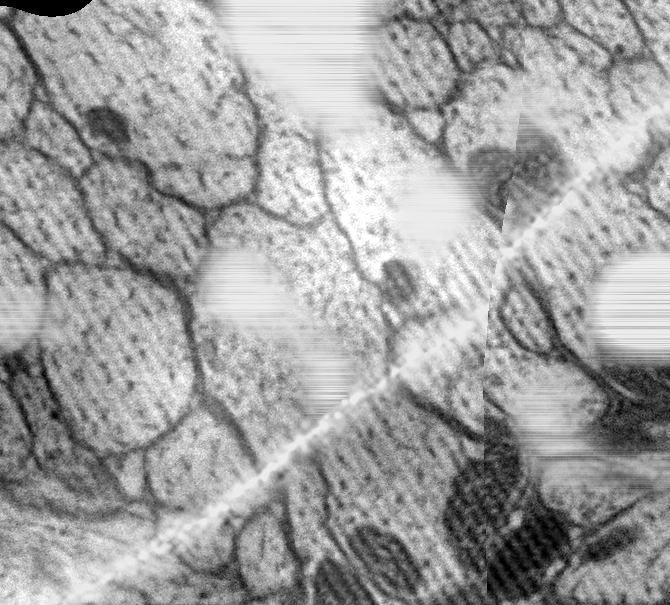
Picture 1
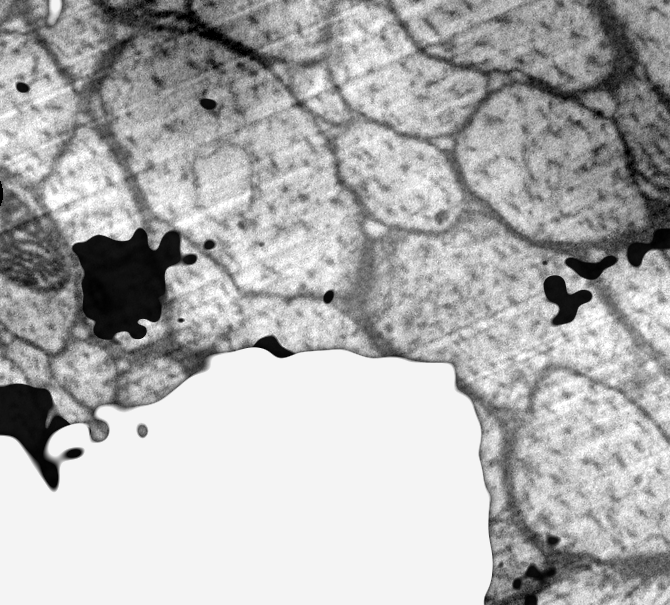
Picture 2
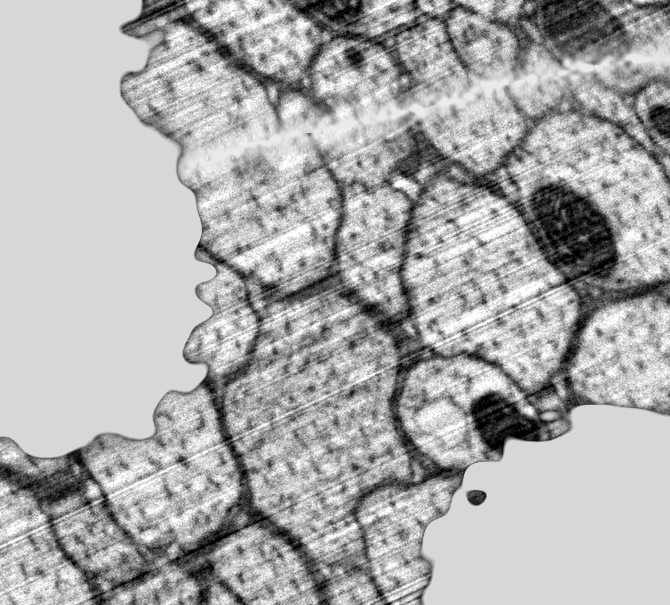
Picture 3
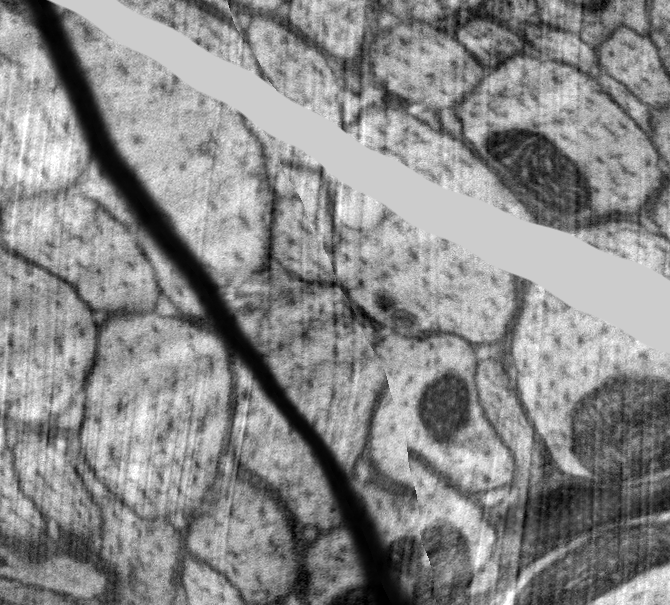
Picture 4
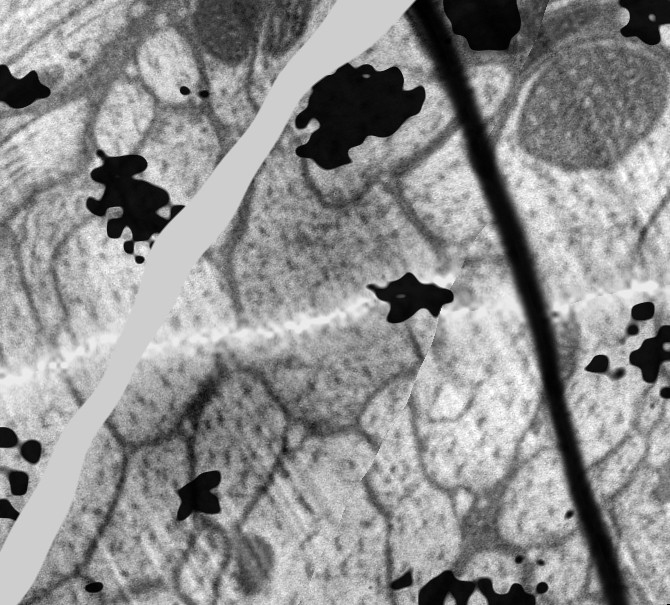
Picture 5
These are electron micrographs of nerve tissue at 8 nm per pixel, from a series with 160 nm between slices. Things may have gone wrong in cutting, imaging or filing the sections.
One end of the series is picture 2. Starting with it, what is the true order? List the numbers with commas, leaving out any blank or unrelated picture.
2, 3, 4, 5, 1

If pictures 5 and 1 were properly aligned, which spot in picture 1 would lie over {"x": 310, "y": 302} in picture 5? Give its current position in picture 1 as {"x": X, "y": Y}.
{"x": 263, "y": 356}

